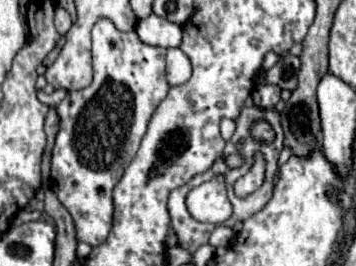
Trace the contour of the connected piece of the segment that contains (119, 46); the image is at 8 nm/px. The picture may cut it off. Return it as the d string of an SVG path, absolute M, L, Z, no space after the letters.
M101 17L91 29L91 39L93 39L93 71L95 71L93 83L85 89L69 91L67 97L55 107L61 125L51 155L51 191L57 193L63 207L71 213L77 229L77 239L91 247L97 247L107 239L111 231L113 187L121 179L129 161L133 161L153 111L169 91L169 83L165 79L165 49L145 45L137 37L135 29L123 33L109 19Z

